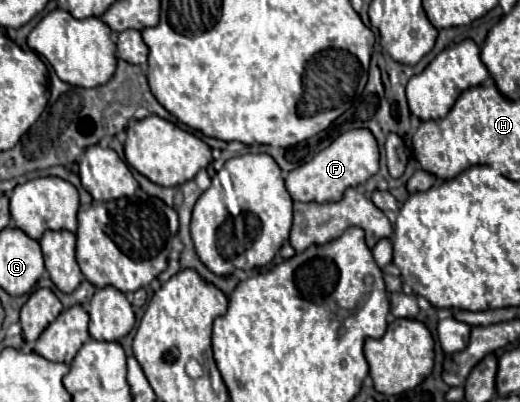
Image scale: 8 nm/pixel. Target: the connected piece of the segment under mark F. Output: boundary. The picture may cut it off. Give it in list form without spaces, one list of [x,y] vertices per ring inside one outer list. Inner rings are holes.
[[[350,129],[336,137],[326,149],[315,154],[312,159],[298,165],[286,177],[286,189],[294,201],[336,201],[348,187],[358,187],[366,179],[378,173],[378,143],[370,129]]]

